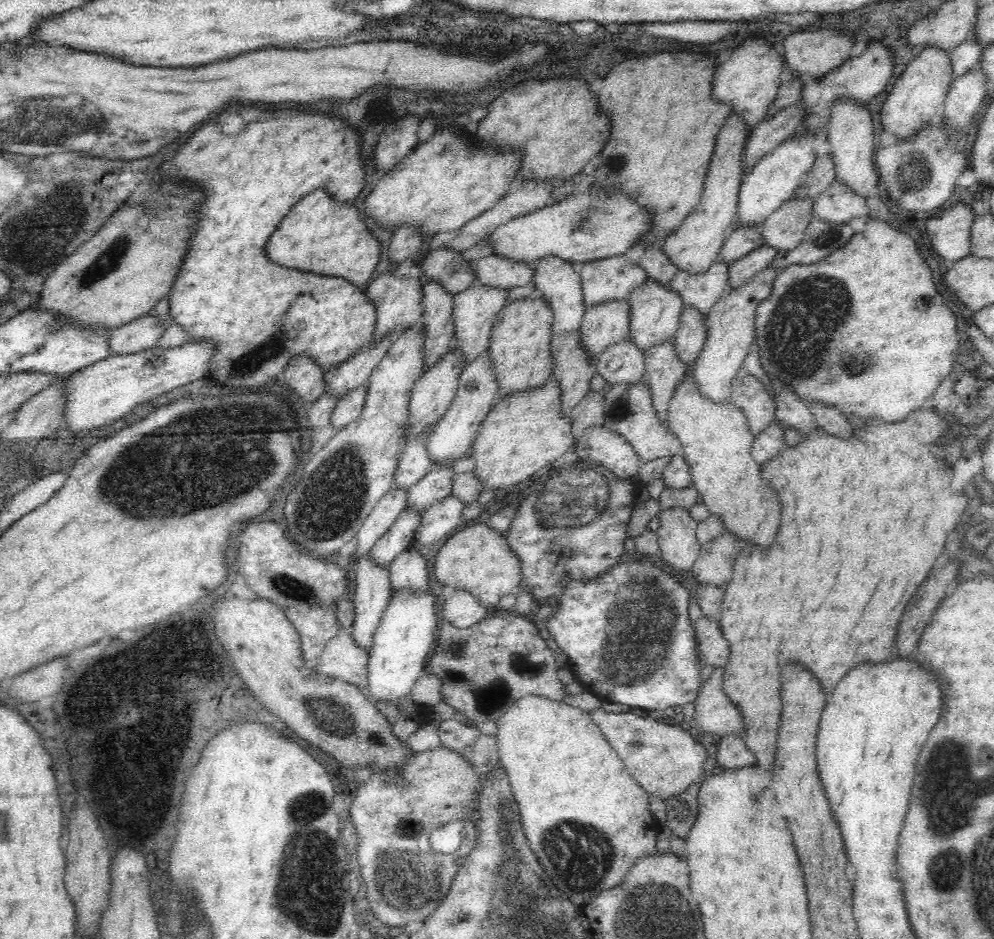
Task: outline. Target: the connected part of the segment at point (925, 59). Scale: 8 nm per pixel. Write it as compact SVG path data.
M938 46L925 47L896 80L880 113L883 130L894 134L896 142L912 137L922 125L939 116L954 80L949 52Z

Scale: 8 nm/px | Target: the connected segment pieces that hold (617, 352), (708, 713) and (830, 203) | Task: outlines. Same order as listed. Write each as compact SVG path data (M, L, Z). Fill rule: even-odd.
M628 336L623 341L608 345L606 350L599 354L597 373L611 385L622 381L626 383L638 382L644 378L645 374L644 352L640 351L638 345L634 344L634 341Z
M724 667L714 668L693 702L693 731L707 741L740 733L746 726L740 708L734 705L722 689L723 674Z
M838 181L832 182L827 190L821 192L812 206L812 217L820 217L835 225L847 223L868 212L866 198Z

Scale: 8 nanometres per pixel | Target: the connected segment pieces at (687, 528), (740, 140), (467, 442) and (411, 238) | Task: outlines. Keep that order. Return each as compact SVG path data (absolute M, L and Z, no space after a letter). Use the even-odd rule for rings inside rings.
M688 507L661 509L658 516L658 547L664 566L672 572L685 574L697 561L701 550L696 535L699 522L692 519Z
M734 114L727 118L726 124L718 132L700 202L662 242L662 251L678 270L704 272L717 260L724 242L724 232L735 220L738 210L738 192L745 176L744 150L752 129L752 125L746 125L742 117Z
M486 349L479 357L471 360L460 374L456 396L445 414L436 422L430 440L426 444L426 449L432 457L432 464L447 463L452 459L461 459L461 456L470 448L474 438L476 438L482 420L486 418L493 405L496 403L495 397L498 394L498 379L496 371L492 367L490 353Z
M402 225L394 230L388 249L388 259L393 264L407 265L422 246L422 231L418 225Z

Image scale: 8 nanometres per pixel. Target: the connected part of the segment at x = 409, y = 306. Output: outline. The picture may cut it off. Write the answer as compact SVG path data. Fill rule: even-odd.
M392 271L380 274L376 279L369 281L364 287L368 299L376 303L376 328L374 328L373 340L377 341L388 333L400 334L404 329L412 325L420 324L424 291L423 281L418 277L396 277Z

